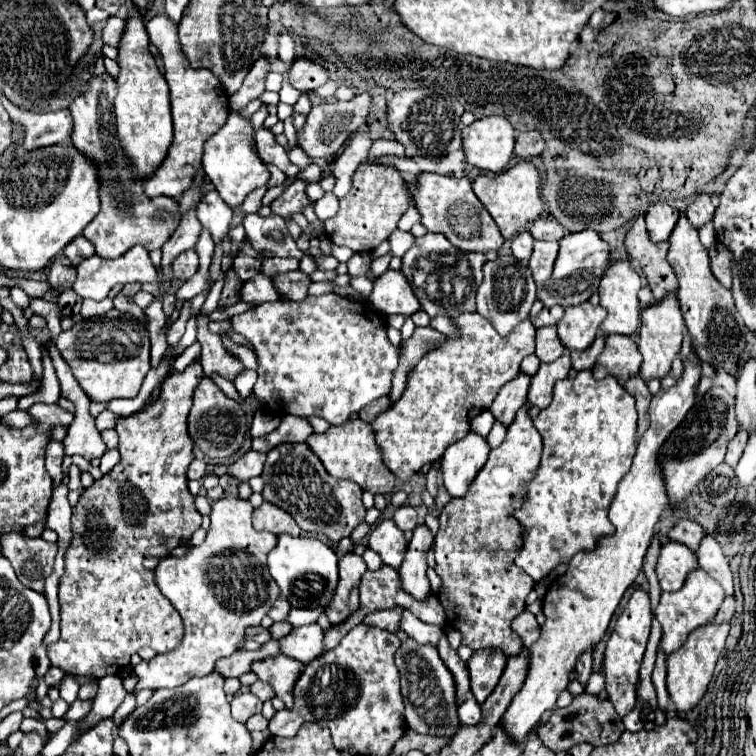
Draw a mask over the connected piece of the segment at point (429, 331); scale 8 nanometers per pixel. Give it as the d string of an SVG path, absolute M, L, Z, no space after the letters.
M430 325L426 327L416 327L412 337L406 341L402 341L402 353L400 353L400 365L396 369L396 377L392 381L392 403L400 399L400 393L404 391L404 381L408 375L408 369L412 369L412 365L416 365L416 361L420 361L420 357L424 357L430 349L440 347L442 343L446 343L446 335L432 329Z

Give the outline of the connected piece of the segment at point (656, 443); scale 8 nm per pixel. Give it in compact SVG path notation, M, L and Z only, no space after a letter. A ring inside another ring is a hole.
M690 355L684 367L686 369L676 385L666 391L660 389L660 393L652 397L650 429L640 439L632 467L618 483L618 491L608 509L610 521L614 523L616 531L612 535L600 537L592 551L576 553L568 563L568 571L550 583L552 587L544 597L546 623L542 625L540 639L536 641L536 645L530 647L532 659L528 677L520 693L512 699L500 723L504 733L514 743L522 743L526 735L540 725L544 713L548 709L556 709L556 699L568 687L570 673L574 671L578 657L584 651L592 649L604 637L624 591L634 583L636 575L642 569L642 561L654 535L654 527L668 505L664 483L660 481L660 469L656 469L656 453L660 451L660 445L668 439L668 433L672 433L672 429L680 425L680 421L686 417L688 409L696 401L696 385L700 379L698 357Z

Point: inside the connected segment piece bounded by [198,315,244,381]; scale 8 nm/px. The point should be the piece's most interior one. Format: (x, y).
(216, 359)

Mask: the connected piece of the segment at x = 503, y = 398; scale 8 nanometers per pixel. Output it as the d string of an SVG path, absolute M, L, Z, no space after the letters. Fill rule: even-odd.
M520 373L516 379L508 381L496 395L494 403L490 405L490 411L496 419L500 419L504 425L512 423L512 417L516 411L526 403L526 393L530 387L530 375Z

